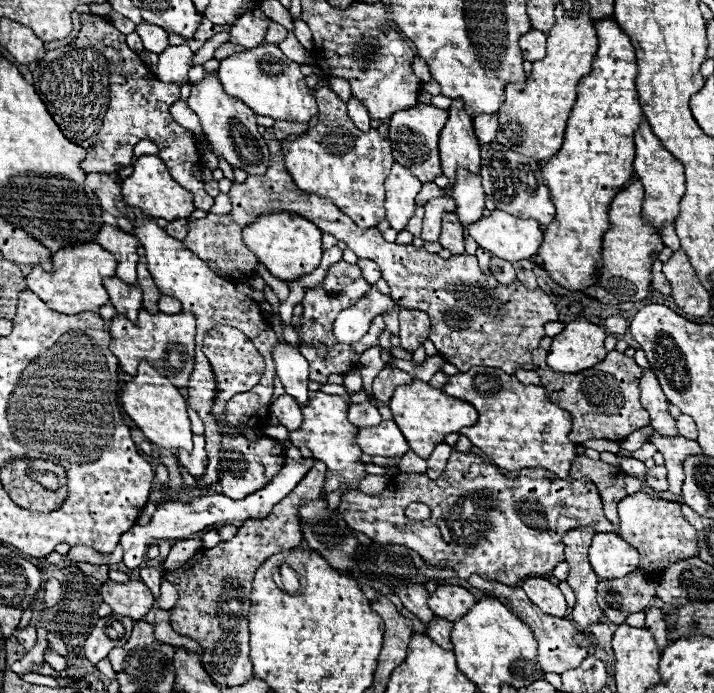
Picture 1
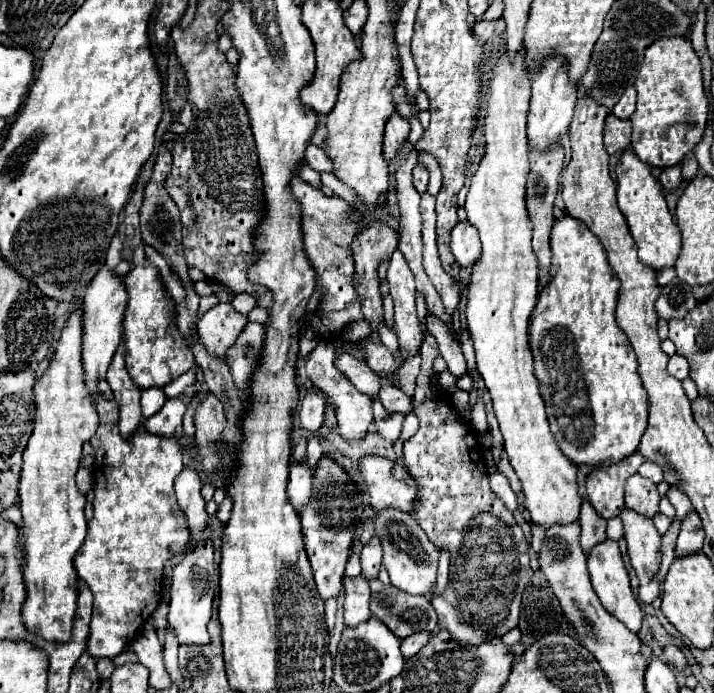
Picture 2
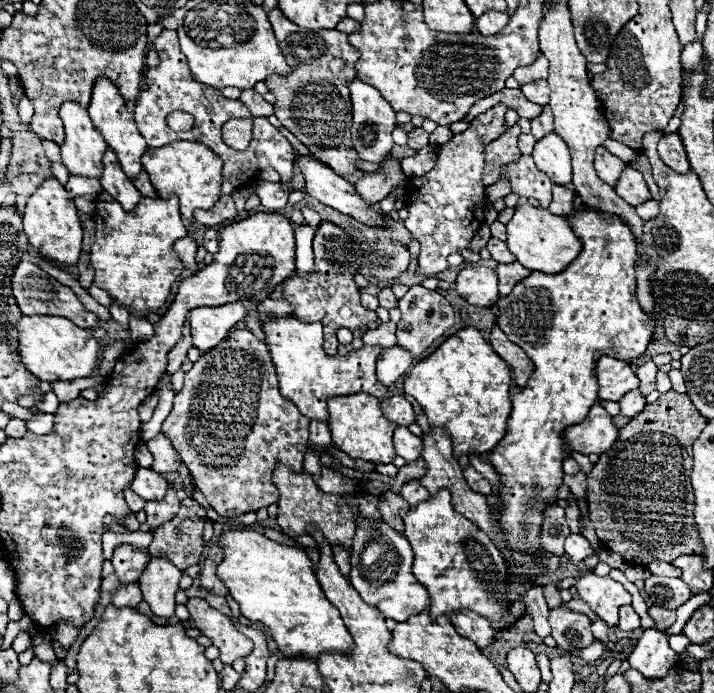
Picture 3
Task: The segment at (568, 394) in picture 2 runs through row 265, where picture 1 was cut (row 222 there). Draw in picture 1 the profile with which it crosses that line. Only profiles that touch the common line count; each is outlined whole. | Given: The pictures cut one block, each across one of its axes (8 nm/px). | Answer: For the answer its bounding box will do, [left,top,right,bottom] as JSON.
[538,18,644,290]

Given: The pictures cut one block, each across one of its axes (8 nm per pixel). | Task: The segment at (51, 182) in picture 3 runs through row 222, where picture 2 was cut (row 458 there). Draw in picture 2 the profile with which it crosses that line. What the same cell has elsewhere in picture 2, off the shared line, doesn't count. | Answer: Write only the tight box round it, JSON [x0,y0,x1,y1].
[18,306,100,642]

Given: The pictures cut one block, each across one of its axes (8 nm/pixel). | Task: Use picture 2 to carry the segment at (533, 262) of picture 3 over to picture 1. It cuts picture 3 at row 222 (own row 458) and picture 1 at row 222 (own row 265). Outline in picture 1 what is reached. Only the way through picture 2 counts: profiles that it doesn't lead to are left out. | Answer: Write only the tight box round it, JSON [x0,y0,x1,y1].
[468,210,542,262]

